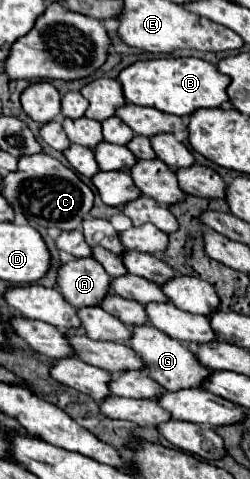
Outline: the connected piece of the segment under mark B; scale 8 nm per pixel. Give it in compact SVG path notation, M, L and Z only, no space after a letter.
M154 57L136 61L120 71L118 81L128 103L156 107L178 117L190 115L200 107L220 107L228 101L228 77L220 75L214 65L198 57Z

